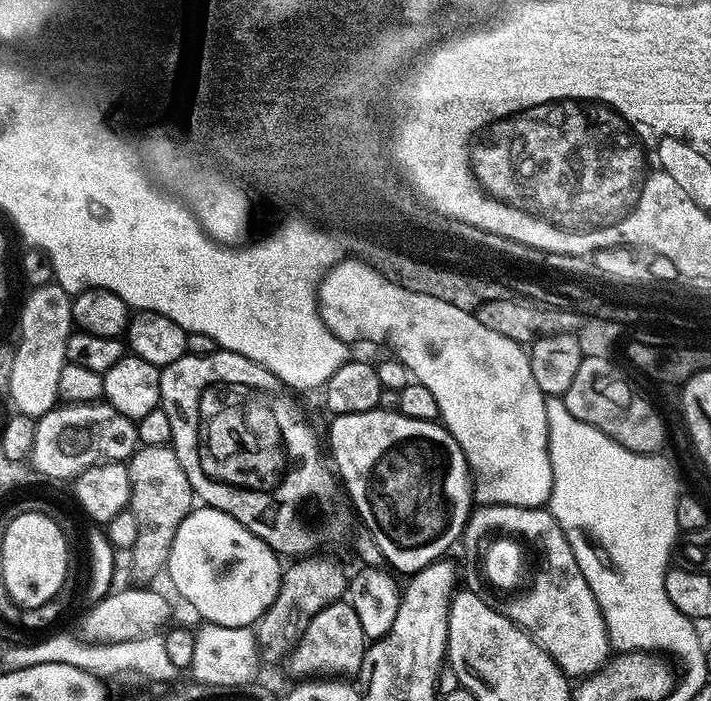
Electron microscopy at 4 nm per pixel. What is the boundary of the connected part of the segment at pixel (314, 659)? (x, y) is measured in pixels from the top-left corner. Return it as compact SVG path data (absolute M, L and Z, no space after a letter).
M337 602L326 606L306 626L302 638L286 656L288 668L296 678L352 678L364 667L366 637L354 606L346 602Z

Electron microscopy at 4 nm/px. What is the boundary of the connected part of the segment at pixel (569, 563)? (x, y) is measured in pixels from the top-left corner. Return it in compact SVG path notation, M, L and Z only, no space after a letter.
M505 504L473 507L462 537L465 550L472 552L476 548L477 551L484 543L488 528L516 528L516 532L532 536L532 540L536 540L536 548L540 548L540 552L544 552L544 560L548 560L548 564L544 564L544 576L540 576L540 584L532 588L532 596L505 599L502 604L504 615L524 629L543 652L550 654L565 676L583 678L603 668L610 656L606 622L578 566L578 558L574 558L574 550L570 550L570 542L551 511L547 507L523 508Z

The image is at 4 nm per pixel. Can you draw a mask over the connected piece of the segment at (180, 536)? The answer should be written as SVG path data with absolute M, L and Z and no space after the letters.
M193 507L183 518L170 548L166 576L172 579L176 592L201 616L200 620L226 627L249 627L255 625L278 594L282 560L262 538L258 538L242 522L230 518L217 508Z

